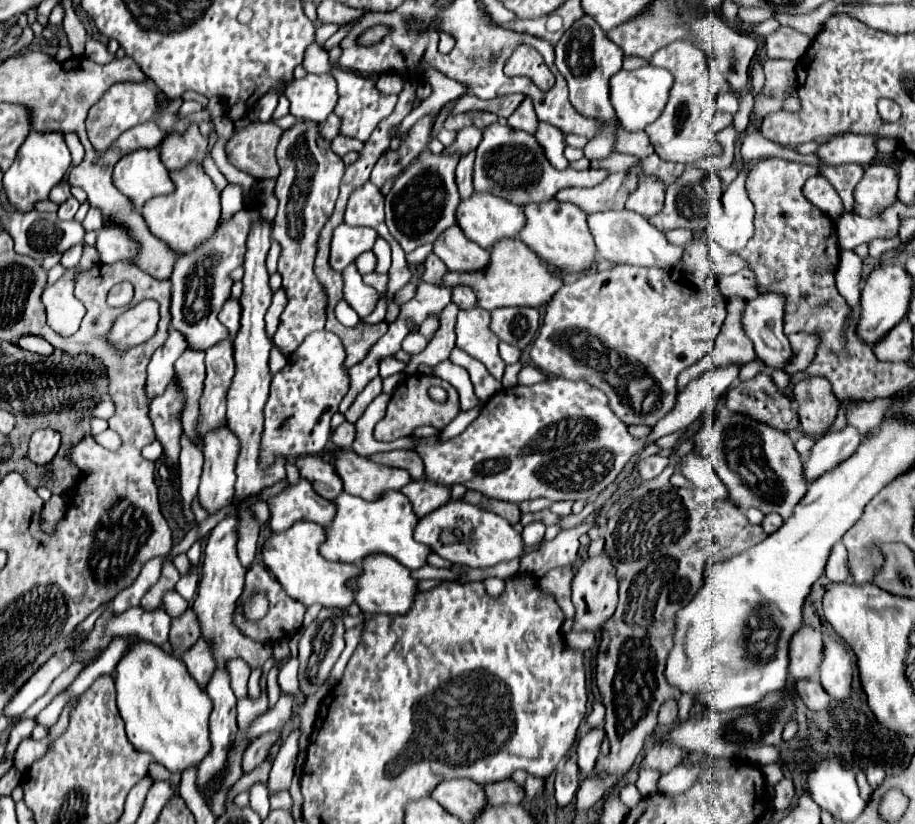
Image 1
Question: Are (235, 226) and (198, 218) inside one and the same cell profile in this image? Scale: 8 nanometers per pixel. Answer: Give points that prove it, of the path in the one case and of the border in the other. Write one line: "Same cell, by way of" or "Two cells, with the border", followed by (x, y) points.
Two cells, with the border (177, 256), (181, 256), (182, 253), (193, 252), (198, 245), (203, 244), (205, 240), (209, 240), (221, 221)

